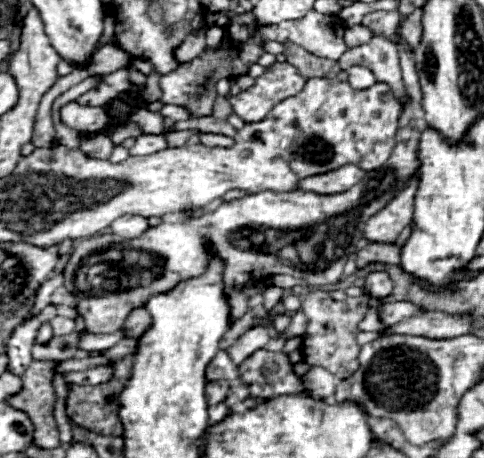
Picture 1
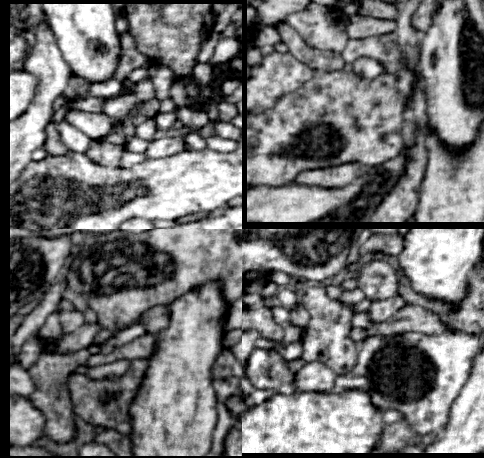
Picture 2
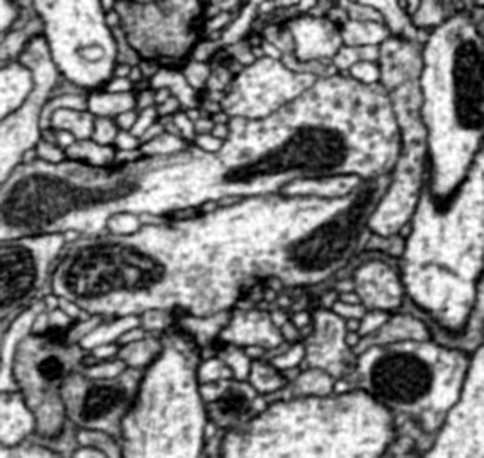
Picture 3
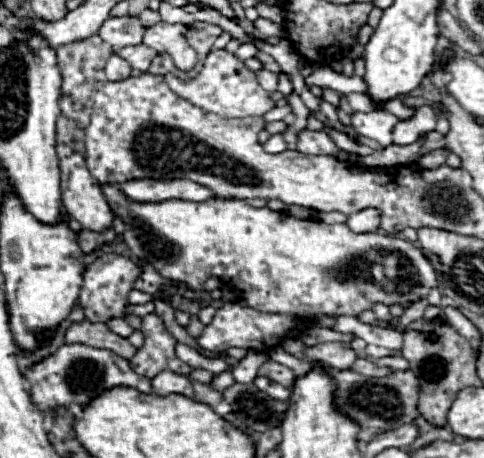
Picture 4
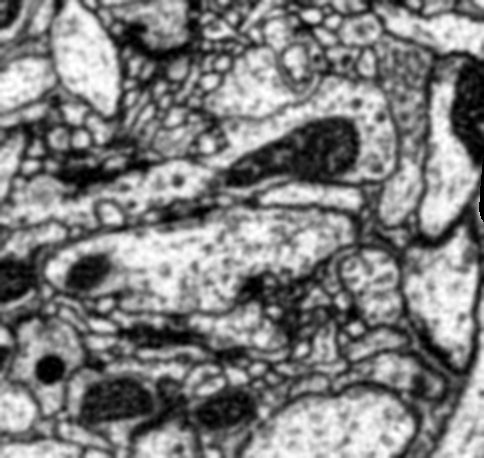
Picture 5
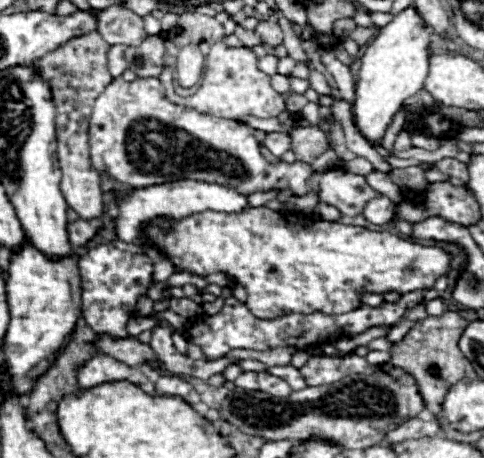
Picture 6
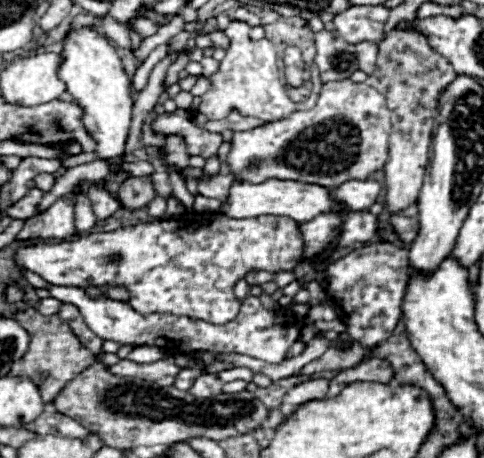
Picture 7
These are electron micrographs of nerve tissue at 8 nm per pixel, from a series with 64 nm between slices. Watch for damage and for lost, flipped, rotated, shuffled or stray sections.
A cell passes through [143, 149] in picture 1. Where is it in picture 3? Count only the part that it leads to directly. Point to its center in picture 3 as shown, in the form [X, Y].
[166, 144]

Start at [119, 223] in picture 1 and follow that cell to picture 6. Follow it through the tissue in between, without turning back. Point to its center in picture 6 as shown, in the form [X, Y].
[379, 212]

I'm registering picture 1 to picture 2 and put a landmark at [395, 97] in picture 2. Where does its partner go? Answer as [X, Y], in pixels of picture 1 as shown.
[391, 105]

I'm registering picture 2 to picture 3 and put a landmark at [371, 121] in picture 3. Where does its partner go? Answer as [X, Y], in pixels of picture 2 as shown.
[375, 113]

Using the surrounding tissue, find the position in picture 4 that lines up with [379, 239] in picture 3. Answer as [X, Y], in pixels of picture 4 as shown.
[104, 239]

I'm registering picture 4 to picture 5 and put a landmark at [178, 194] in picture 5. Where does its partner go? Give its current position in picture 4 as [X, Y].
[305, 194]

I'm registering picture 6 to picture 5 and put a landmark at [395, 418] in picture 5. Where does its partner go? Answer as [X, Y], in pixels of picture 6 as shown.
[88, 418]

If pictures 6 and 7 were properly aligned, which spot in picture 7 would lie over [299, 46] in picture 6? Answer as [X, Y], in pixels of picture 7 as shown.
[184, 46]

